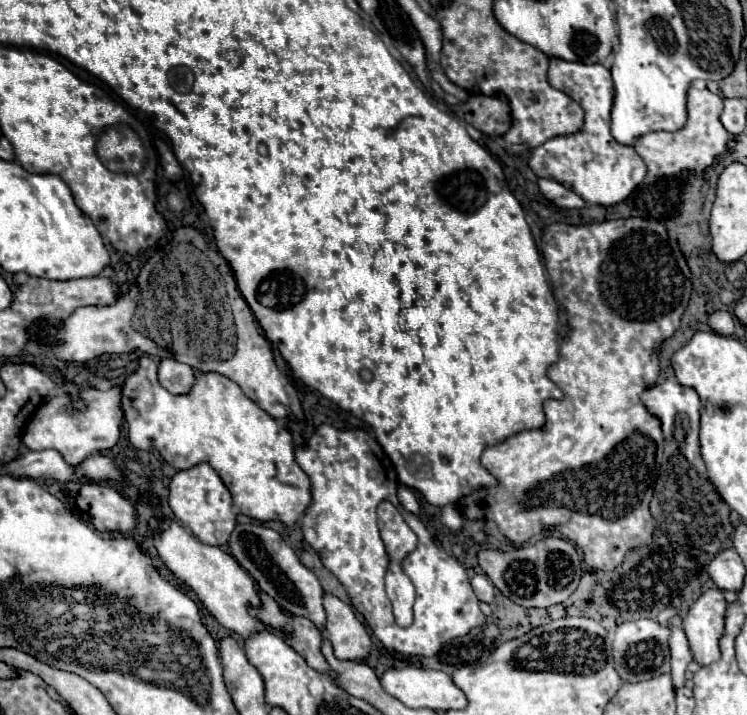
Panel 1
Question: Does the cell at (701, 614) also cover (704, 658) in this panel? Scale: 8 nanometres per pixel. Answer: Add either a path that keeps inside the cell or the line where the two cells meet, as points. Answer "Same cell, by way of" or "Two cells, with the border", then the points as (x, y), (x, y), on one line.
Same cell, by way of (705, 654)

